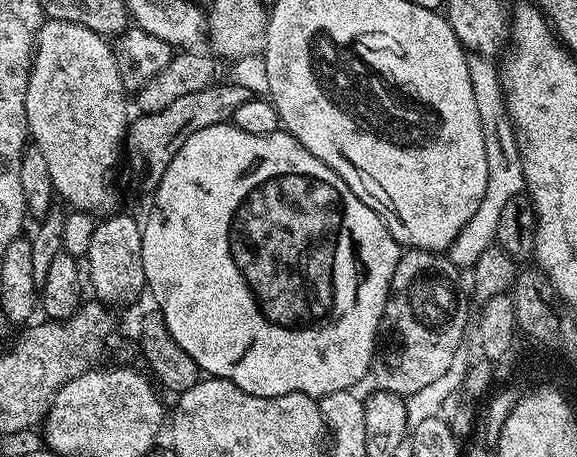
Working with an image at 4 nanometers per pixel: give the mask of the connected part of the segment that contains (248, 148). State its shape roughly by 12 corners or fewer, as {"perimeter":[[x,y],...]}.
{"perimeter":[[194,131],[142,221],[201,374],[369,376],[402,246],[287,131]]}

